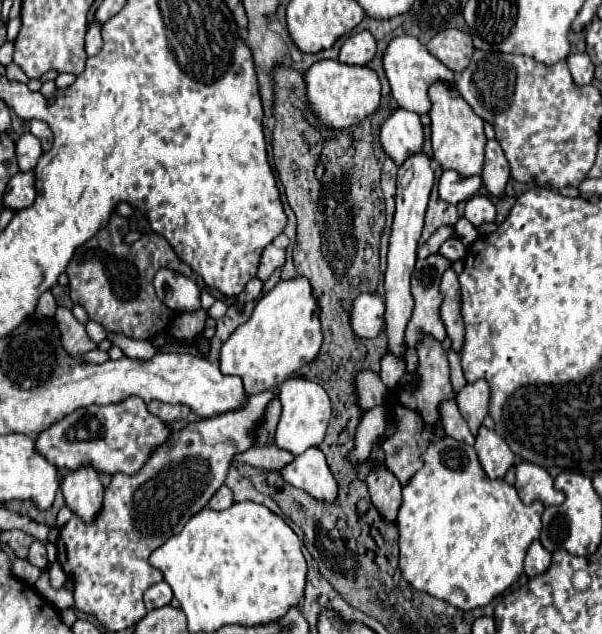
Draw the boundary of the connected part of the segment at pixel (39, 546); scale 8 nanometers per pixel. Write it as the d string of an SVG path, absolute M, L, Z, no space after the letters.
M33 541L31 549L29 549L29 563L43 569L47 565L47 553L45 553L45 545L41 541Z

